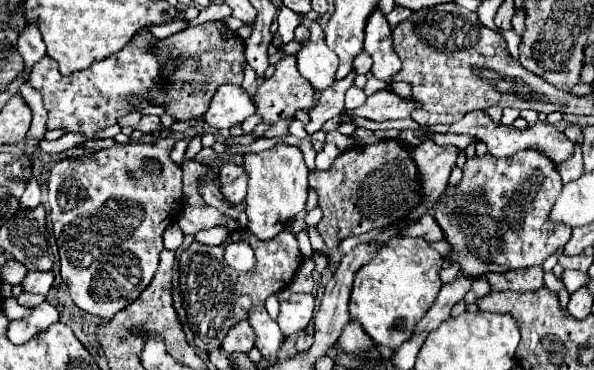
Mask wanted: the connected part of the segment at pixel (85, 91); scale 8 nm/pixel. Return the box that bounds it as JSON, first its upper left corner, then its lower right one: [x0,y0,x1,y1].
[29,27,181,139]

